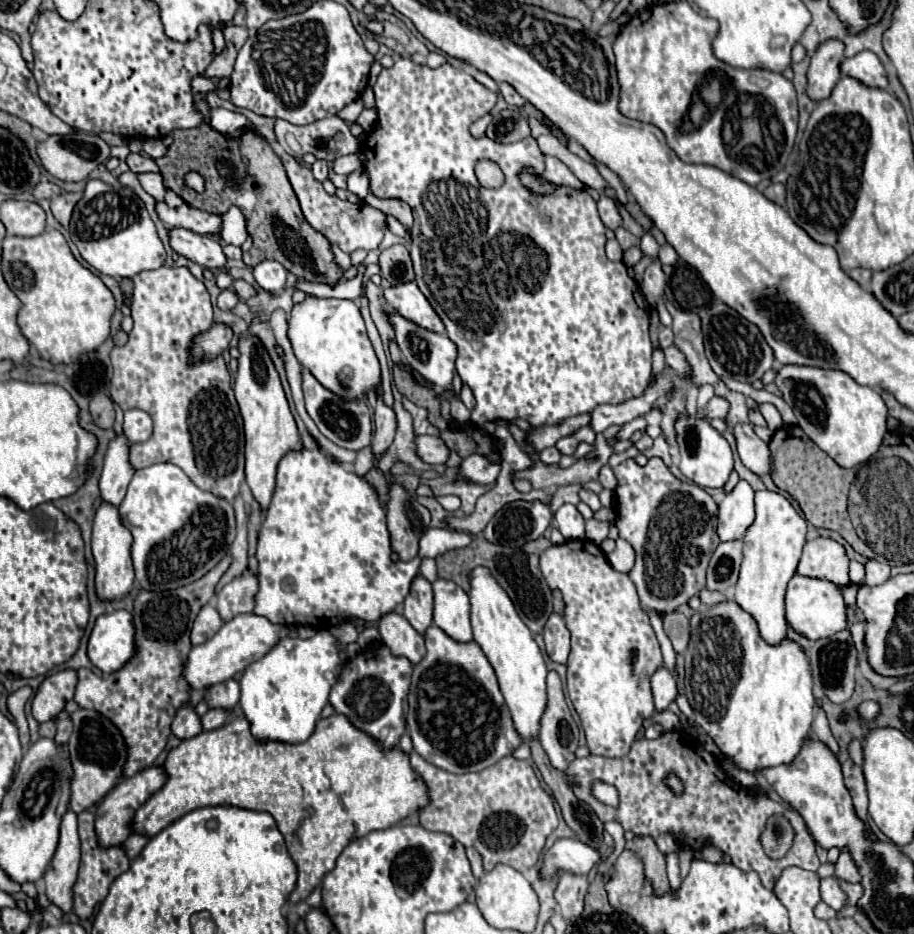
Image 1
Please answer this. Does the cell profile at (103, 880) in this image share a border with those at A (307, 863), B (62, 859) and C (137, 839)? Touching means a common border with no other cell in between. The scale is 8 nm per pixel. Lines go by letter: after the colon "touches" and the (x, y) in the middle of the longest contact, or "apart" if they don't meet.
A: touches (98, 836)
B: touches (79, 862)
C: touches (126, 853)

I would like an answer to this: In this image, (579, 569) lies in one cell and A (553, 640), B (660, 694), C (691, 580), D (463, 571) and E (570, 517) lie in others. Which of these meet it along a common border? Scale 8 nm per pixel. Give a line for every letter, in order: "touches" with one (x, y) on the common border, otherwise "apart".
A: touches (565, 621)
B: touches (650, 686)
C: touches (636, 593)
D: touches (540, 568)
E: touches (575, 539)

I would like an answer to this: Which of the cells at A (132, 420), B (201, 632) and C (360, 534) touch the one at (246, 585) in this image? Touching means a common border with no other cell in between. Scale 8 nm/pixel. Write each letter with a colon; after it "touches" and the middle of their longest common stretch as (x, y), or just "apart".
A: apart
B: touches (217, 610)
C: touches (255, 593)

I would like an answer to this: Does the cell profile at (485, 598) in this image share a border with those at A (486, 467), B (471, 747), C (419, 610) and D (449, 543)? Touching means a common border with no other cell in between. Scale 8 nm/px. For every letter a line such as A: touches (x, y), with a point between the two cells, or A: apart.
A: apart
B: touches (500, 689)
C: apart
D: apart

